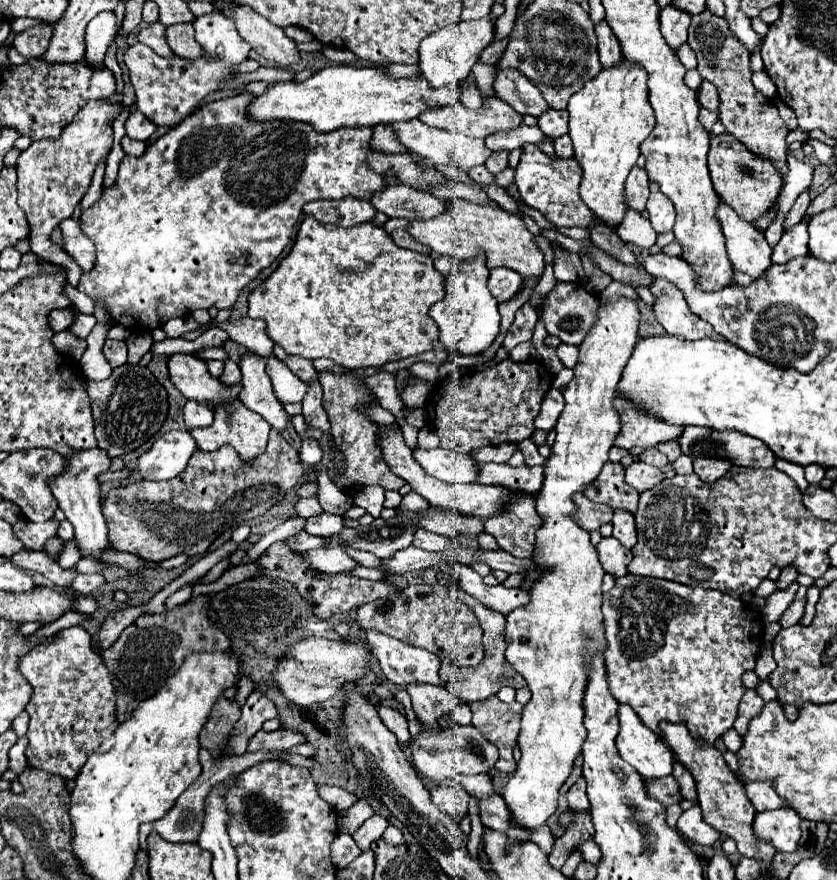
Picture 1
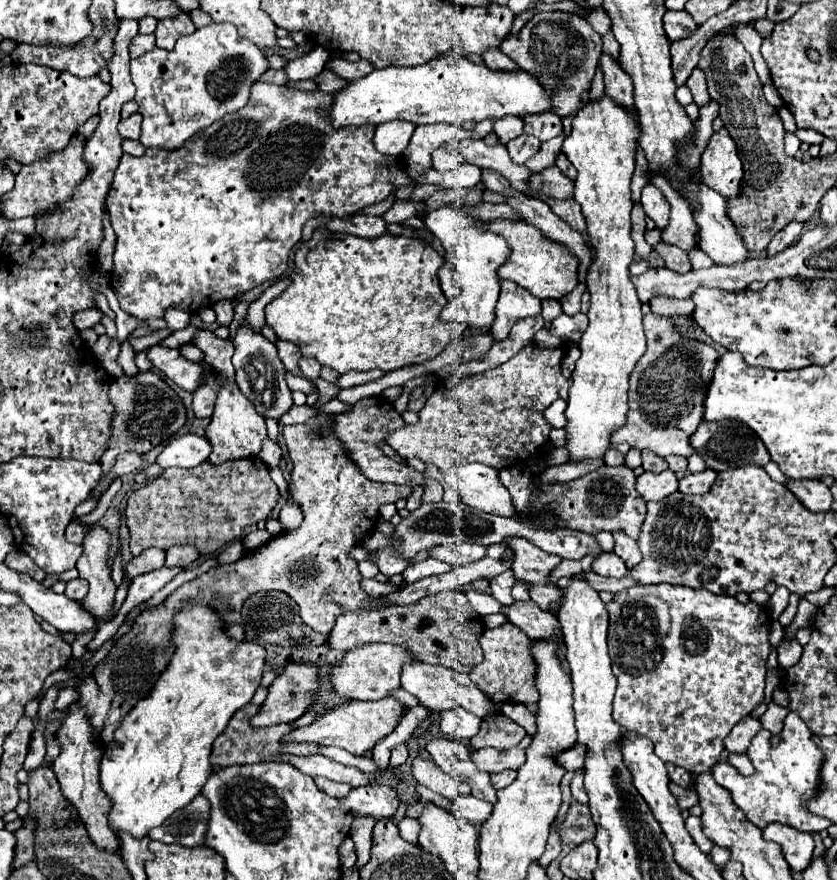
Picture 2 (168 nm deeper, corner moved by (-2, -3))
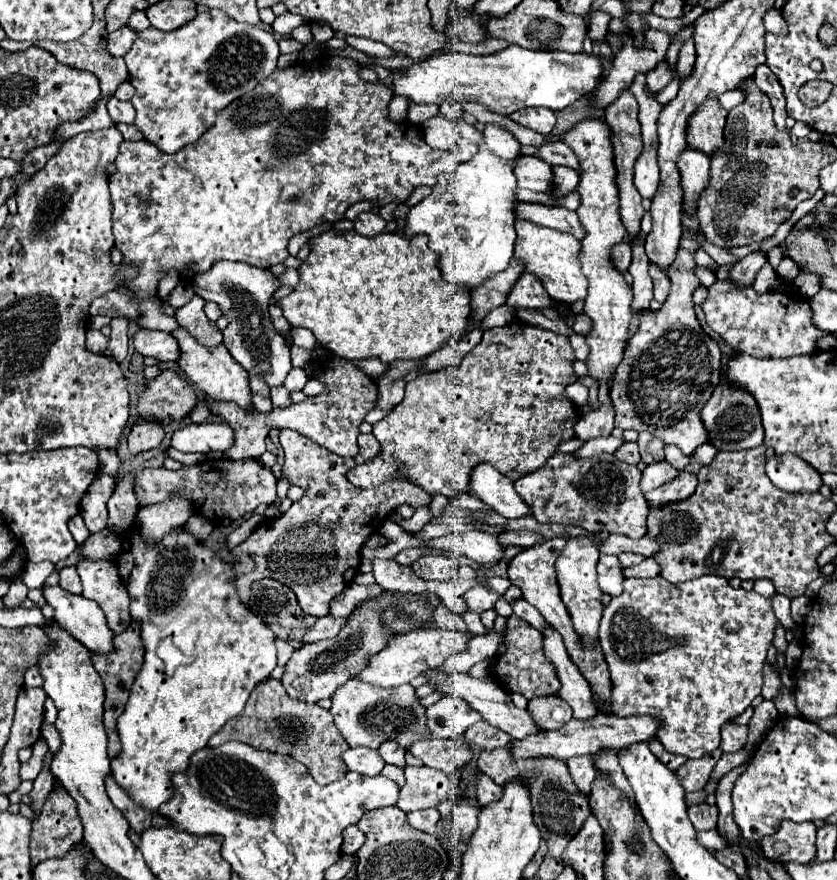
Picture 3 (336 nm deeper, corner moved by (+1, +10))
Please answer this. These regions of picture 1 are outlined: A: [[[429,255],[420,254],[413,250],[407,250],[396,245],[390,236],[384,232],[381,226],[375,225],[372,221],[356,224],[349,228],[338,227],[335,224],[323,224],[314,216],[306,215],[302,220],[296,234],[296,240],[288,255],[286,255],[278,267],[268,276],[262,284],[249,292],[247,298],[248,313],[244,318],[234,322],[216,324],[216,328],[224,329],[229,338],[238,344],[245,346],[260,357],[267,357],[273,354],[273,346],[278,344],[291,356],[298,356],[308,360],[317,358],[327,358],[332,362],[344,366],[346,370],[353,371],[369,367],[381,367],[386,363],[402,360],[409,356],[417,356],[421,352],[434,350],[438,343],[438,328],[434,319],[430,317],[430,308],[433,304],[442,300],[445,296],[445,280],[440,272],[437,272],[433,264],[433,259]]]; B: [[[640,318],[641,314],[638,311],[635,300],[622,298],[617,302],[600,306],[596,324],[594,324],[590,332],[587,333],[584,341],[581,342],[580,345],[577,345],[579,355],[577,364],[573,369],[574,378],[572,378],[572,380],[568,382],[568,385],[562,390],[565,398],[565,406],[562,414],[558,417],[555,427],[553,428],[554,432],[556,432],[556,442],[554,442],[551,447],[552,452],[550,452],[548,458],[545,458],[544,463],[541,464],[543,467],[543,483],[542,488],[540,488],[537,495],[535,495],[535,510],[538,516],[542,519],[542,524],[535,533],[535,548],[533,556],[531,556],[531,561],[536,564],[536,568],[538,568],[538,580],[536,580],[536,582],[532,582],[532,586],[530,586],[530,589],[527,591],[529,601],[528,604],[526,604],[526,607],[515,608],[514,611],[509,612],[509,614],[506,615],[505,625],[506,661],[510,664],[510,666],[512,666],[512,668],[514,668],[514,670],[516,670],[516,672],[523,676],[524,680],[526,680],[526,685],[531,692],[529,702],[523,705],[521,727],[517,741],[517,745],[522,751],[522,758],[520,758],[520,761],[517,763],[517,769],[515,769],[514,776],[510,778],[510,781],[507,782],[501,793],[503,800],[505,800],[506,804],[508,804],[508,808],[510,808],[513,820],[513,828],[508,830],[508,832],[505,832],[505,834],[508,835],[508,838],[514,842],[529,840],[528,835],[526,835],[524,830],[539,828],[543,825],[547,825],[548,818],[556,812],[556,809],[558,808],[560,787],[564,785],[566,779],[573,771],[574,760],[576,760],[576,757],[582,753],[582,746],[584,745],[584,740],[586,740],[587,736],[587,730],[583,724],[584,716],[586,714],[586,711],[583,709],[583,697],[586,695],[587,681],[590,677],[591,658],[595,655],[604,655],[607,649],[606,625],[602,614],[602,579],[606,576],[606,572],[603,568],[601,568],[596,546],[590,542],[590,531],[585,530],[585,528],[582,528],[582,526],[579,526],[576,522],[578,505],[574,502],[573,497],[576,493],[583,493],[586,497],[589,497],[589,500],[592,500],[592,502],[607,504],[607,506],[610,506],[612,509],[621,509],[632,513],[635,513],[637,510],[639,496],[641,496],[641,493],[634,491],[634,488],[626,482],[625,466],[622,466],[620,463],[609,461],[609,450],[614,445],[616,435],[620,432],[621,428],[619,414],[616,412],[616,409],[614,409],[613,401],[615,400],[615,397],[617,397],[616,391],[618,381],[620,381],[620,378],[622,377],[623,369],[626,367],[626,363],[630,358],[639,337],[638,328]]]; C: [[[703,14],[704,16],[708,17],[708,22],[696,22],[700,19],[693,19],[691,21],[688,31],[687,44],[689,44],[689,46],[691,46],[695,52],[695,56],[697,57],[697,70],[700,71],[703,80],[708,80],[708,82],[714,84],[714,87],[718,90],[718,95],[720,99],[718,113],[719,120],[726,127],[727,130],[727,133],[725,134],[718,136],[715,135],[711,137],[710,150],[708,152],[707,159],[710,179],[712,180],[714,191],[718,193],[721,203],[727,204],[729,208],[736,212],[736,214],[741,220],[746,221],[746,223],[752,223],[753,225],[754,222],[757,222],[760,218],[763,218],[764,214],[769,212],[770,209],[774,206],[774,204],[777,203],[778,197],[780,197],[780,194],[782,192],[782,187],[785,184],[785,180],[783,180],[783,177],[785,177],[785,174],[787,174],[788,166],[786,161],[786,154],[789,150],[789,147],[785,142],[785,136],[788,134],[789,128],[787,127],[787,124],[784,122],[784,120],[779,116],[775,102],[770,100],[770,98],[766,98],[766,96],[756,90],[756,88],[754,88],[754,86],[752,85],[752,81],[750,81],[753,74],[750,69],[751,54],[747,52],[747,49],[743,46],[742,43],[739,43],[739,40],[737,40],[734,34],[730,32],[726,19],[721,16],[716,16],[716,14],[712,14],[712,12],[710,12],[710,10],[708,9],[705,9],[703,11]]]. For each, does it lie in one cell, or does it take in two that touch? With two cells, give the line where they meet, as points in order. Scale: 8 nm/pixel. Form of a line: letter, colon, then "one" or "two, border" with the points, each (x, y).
A: two, border (247, 316), (261, 319), (264, 322), (265, 333), (274, 344)
B: two, border (609, 461), (601, 468), (597, 476), (583, 492)
C: two, border (727, 133), (729, 132), (739, 139), (755, 154), (767, 157), (783, 176)

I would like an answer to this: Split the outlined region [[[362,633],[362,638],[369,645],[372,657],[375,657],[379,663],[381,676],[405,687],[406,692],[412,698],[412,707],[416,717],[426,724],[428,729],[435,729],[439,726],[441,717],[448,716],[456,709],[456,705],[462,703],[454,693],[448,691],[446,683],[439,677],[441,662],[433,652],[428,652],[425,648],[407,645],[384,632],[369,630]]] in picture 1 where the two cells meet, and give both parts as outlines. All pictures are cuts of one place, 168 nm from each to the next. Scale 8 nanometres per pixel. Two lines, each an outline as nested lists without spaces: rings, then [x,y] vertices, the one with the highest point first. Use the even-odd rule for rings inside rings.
[[[369,630],[362,632],[362,638],[369,645],[372,657],[375,657],[382,671],[382,677],[390,682],[407,687],[411,683],[433,684],[446,686],[446,683],[439,677],[440,660],[433,652],[428,652],[425,648],[407,645],[400,640],[384,634],[384,632]]]
[[[411,683],[405,687],[412,698],[412,707],[416,717],[428,729],[435,729],[441,722],[441,717],[448,716],[461,704],[461,700],[454,693],[450,693],[446,686],[433,684]]]

